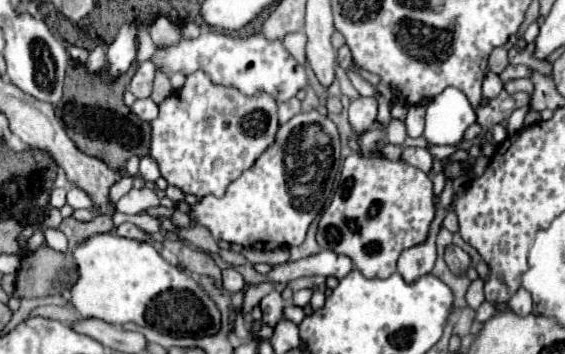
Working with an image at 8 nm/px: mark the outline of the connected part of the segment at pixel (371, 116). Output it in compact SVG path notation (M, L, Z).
M358 97L348 107L350 125L356 133L364 133L378 115L378 101L374 97Z

